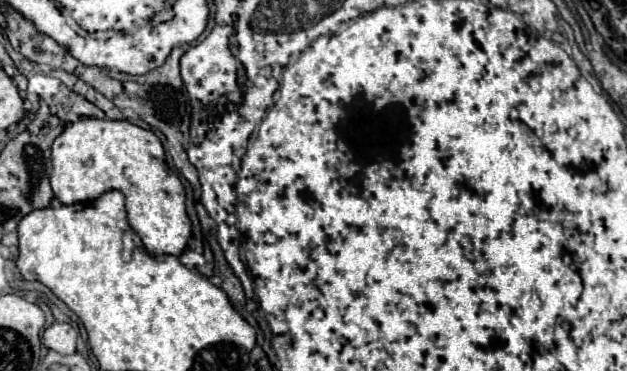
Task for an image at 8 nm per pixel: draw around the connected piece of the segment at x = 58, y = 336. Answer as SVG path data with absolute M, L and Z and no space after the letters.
M58 321L52 323L42 335L42 343L48 349L58 351L60 355L76 353L76 339L78 339L78 331L70 323L58 323Z

